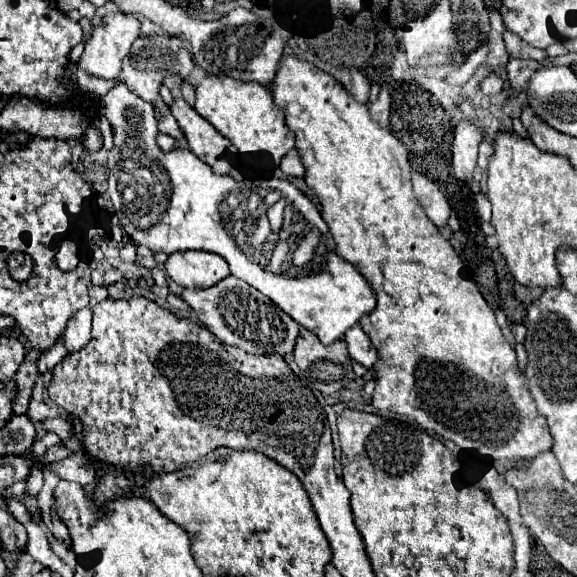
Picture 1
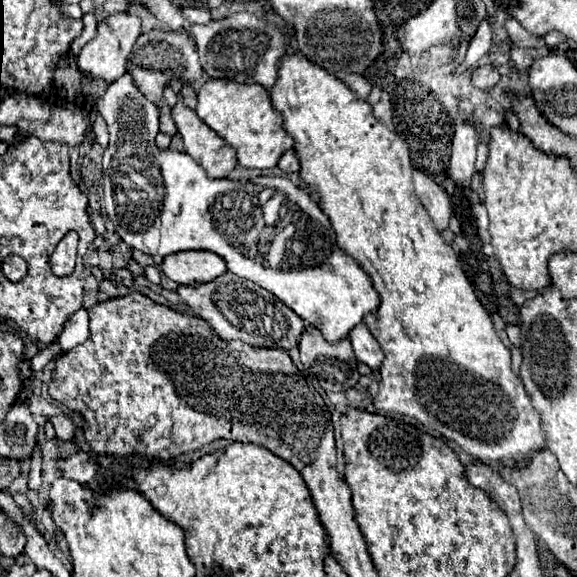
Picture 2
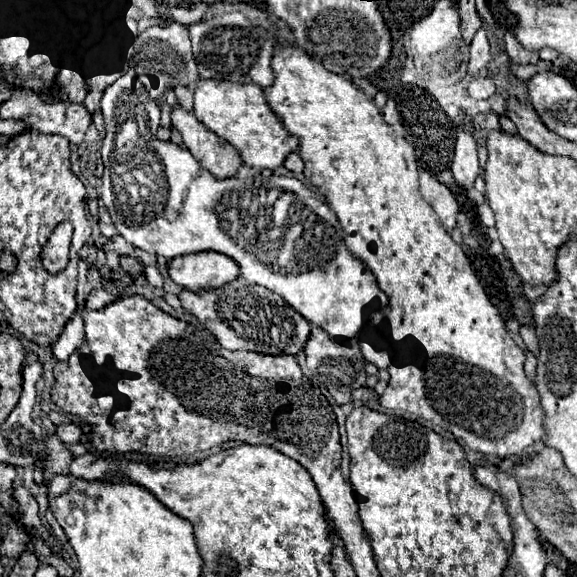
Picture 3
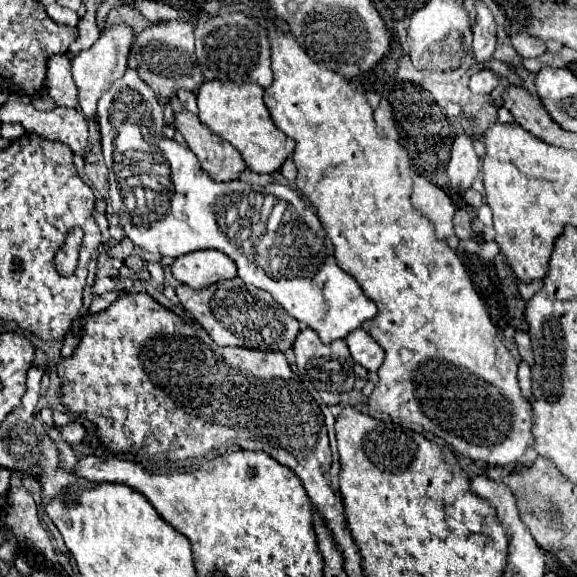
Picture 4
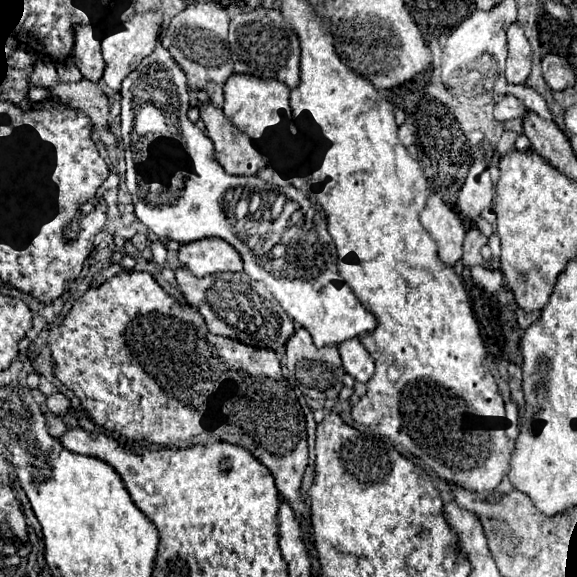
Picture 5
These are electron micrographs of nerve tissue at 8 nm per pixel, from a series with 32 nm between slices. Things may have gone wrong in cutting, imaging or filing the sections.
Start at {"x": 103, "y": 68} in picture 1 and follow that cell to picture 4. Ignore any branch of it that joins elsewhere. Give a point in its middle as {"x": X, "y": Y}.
{"x": 94, "y": 70}

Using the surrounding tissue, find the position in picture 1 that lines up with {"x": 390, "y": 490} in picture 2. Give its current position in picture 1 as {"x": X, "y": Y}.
{"x": 387, "y": 493}

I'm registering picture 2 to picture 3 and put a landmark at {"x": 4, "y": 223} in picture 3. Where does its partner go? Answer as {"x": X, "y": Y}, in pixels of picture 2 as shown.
{"x": 12, "y": 234}

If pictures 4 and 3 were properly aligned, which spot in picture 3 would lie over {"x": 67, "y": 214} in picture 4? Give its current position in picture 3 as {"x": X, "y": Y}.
{"x": 57, "y": 208}

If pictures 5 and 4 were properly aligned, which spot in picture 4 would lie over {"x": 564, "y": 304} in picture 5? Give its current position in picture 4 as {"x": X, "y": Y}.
{"x": 564, "y": 267}

